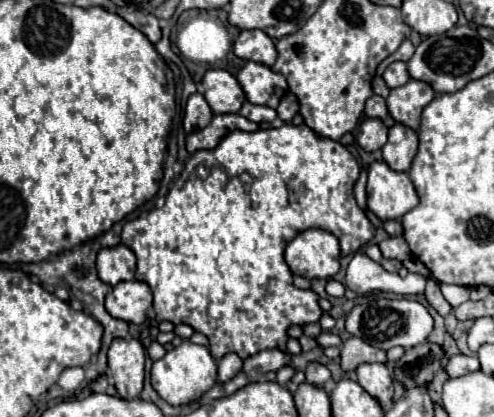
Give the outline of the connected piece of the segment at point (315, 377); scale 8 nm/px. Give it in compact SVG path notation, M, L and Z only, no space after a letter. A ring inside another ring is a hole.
M308 364L306 368L306 382L310 382L312 386L324 388L330 380L330 370L322 364Z

